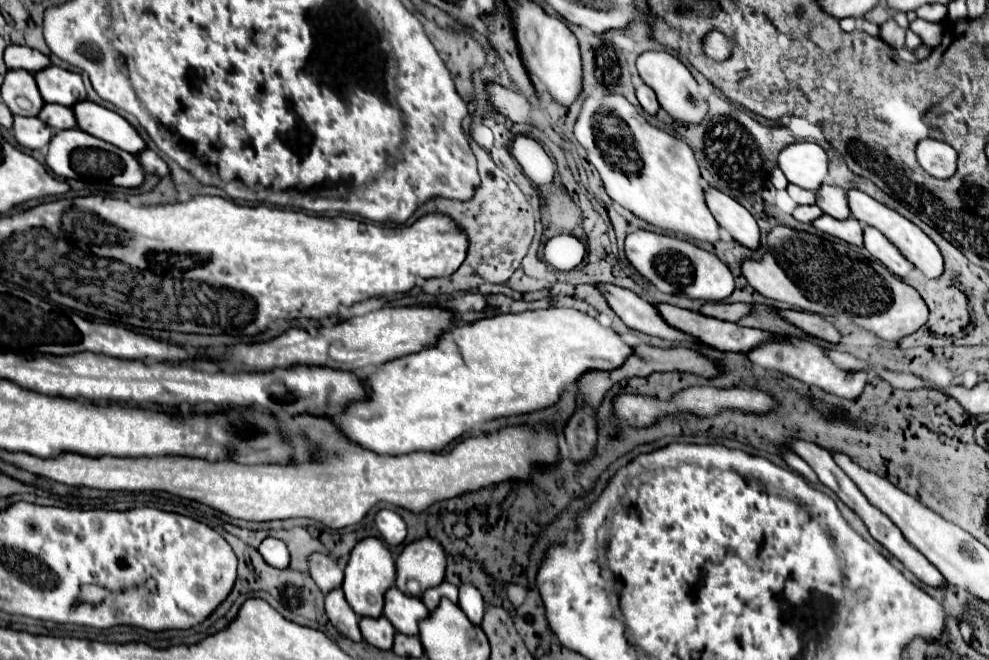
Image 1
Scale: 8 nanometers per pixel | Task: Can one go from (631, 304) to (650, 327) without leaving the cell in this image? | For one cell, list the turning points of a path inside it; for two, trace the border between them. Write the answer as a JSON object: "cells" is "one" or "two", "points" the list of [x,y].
{"cells":"one","points":[[646,312]]}

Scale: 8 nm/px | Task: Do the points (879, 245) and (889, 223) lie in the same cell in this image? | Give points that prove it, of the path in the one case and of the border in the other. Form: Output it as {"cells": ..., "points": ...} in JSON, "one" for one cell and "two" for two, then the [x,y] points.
{"cells":"two","points":[[863,224],[878,229],[915,268]]}

